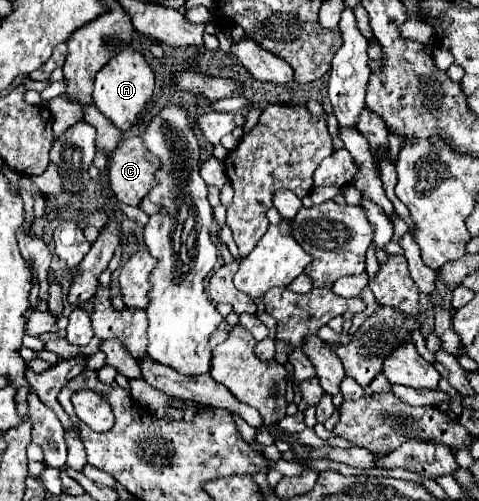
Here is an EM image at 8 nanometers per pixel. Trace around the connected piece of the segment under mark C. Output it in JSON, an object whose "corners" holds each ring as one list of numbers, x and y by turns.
{"corners":[[141,137,123,139,109,159,109,185,117,199,127,205,139,205,147,189,155,185,155,169,159,169,159,161,143,149]]}

